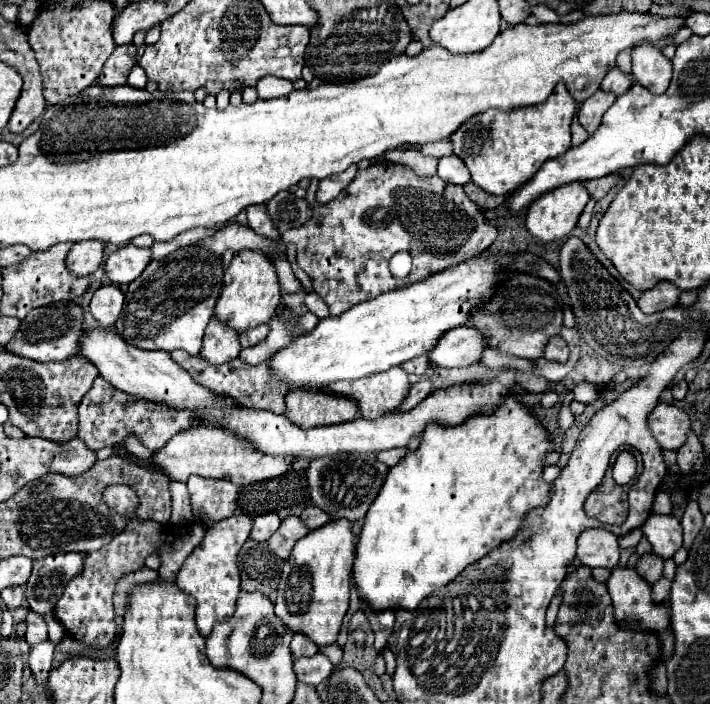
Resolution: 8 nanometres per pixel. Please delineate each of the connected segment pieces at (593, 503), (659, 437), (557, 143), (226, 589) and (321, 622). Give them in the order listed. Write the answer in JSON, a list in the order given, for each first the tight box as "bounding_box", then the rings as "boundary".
[{"bounding_box":[586,470,628,524],"boundary":[[[610,470],[606,472],[600,488],[592,492],[586,500],[586,512],[590,518],[600,520],[602,524],[622,524],[628,514],[628,486],[616,486]]]},{"bounding_box":[650,404,692,450],"boundary":[[[658,404],[650,416],[652,434],[664,450],[678,450],[686,444],[692,430],[692,418],[674,404]]]},{"bounding_box":[452,82,578,196],"boundary":[[[560,82],[556,84],[552,96],[542,104],[514,110],[490,108],[472,116],[456,132],[452,132],[452,150],[468,166],[472,182],[484,192],[510,196],[528,184],[546,160],[558,158],[570,148],[570,124],[576,110],[578,102],[570,96],[564,82]]]},{"bounding_box":[176,514,252,636],"boundary":[[[244,514],[220,520],[212,524],[196,552],[188,556],[184,566],[176,576],[176,584],[196,598],[196,626],[202,636],[208,636],[216,622],[228,620],[236,610],[236,600],[240,594],[240,570],[238,570],[238,552],[248,540],[252,530],[252,520]]]},{"bounding_box":[274,520,356,648],"boundary":[[[332,520],[302,536],[282,568],[274,612],[290,632],[304,634],[318,648],[336,642],[348,612],[350,576],[356,554],[354,540],[352,524],[348,520]]]}]

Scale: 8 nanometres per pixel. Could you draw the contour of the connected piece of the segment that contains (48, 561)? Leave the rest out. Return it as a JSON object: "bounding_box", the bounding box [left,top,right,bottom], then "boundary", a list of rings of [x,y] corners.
{"bounding_box":[26,552,84,612],"boundary":[[[62,552],[34,560],[34,570],[26,582],[26,600],[32,612],[52,612],[68,580],[84,572],[84,552]]]}

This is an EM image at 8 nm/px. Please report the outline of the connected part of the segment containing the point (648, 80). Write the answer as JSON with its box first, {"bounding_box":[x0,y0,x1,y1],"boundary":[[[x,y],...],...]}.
{"bounding_box":[632,44,672,94],"boundary":[[[640,44],[632,50],[632,74],[652,94],[664,94],[672,78],[672,62],[654,44]]]}

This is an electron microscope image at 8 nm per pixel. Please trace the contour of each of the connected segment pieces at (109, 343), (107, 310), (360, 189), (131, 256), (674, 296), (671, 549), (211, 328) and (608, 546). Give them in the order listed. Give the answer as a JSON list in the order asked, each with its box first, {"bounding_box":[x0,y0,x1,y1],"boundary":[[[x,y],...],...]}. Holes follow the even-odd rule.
[{"bounding_box":[78,328,518,458],"boundary":[[[96,328],[96,330],[84,330],[80,334],[78,354],[80,358],[94,364],[100,372],[100,376],[110,382],[114,388],[128,392],[132,396],[144,396],[148,400],[164,402],[176,410],[198,410],[202,414],[204,422],[218,426],[222,430],[236,432],[240,438],[250,440],[256,448],[262,448],[266,454],[282,454],[282,456],[294,456],[294,458],[316,458],[316,456],[330,456],[336,452],[380,452],[390,448],[408,446],[412,436],[418,436],[424,432],[428,422],[438,422],[444,426],[456,426],[462,424],[472,414],[478,412],[494,412],[502,398],[510,396],[510,386],[514,384],[514,376],[518,370],[504,370],[488,384],[456,384],[448,390],[438,390],[430,394],[426,400],[422,400],[414,410],[410,412],[396,412],[396,414],[384,414],[376,420],[364,420],[362,416],[336,424],[336,426],[318,426],[304,430],[296,424],[292,424],[286,416],[278,416],[272,412],[260,412],[260,410],[248,410],[236,406],[230,398],[222,400],[220,396],[210,396],[208,390],[200,388],[188,372],[184,372],[168,352],[164,350],[140,350],[132,344],[128,344],[118,332]]]},{"bounding_box":[90,284,124,326],"boundary":[[[114,284],[100,286],[90,300],[90,312],[102,326],[112,326],[120,316],[122,306],[124,306],[124,294]]]},{"bounding_box":[282,162,498,316],"boundary":[[[388,162],[388,174],[384,178],[378,178],[370,174],[368,170],[360,170],[354,180],[328,204],[316,202],[316,190],[318,180],[310,180],[310,188],[306,194],[306,200],[314,208],[312,220],[308,224],[288,230],[282,234],[282,242],[296,244],[298,248],[298,266],[310,276],[314,282],[314,292],[328,304],[330,316],[340,316],[348,308],[372,300],[380,296],[380,292],[388,292],[396,286],[418,282],[434,272],[446,270],[454,264],[466,262],[474,256],[480,256],[484,250],[492,246],[492,242],[498,236],[496,224],[488,222],[484,218],[482,208],[478,208],[464,192],[462,186],[454,186],[438,178],[436,174],[432,178],[420,178],[410,168],[402,164]],[[406,250],[412,256],[412,270],[406,278],[396,280],[390,274],[390,260],[396,252]]]},{"bounding_box":[104,244,152,284],"boundary":[[[128,244],[116,252],[112,252],[106,260],[104,272],[114,284],[130,284],[140,272],[148,266],[152,260],[152,250],[150,248],[138,248],[134,244]]]},{"bounding_box":[638,282,680,314],"boundary":[[[664,282],[664,284],[658,284],[658,288],[652,288],[646,294],[642,294],[642,298],[638,300],[638,308],[644,314],[654,314],[666,308],[672,308],[678,302],[678,296],[680,296],[680,290],[674,290],[668,282]]]},{"bounding_box":[642,514,682,560],"boundary":[[[652,514],[642,530],[652,544],[652,552],[664,560],[672,558],[674,552],[682,546],[682,526],[674,516]]]},{"bounding_box":[200,316,240,364],"boundary":[[[212,316],[206,326],[200,356],[210,364],[224,364],[228,360],[234,360],[238,354],[240,354],[238,332],[234,332],[228,324],[222,324],[216,316]]]},{"bounding_box":[578,528,620,570],"boundary":[[[590,528],[578,538],[578,560],[588,568],[614,570],[620,560],[618,538],[604,528]]]}]

